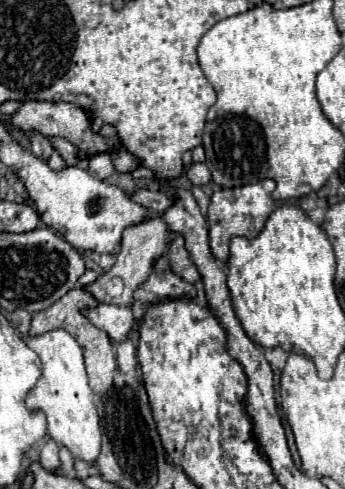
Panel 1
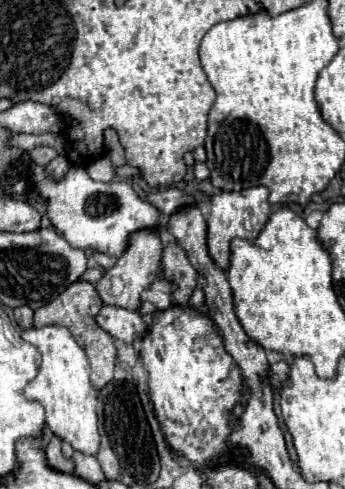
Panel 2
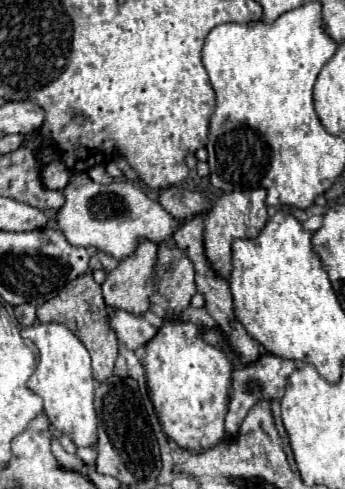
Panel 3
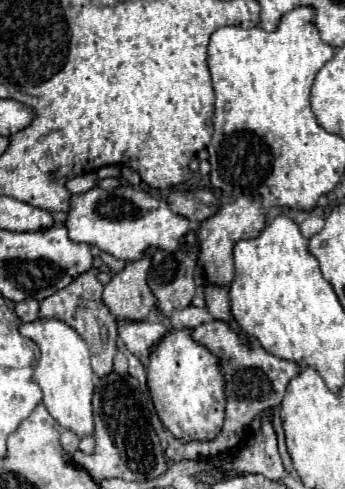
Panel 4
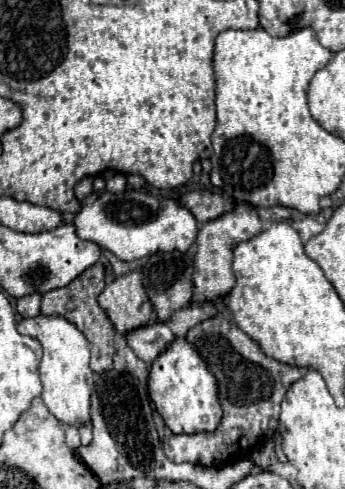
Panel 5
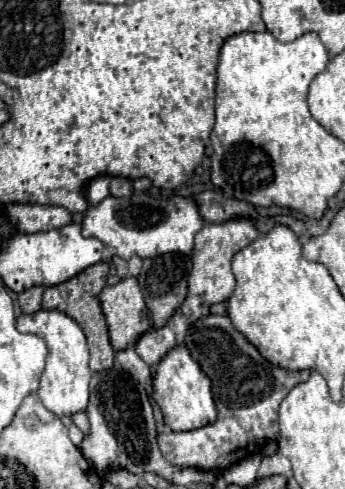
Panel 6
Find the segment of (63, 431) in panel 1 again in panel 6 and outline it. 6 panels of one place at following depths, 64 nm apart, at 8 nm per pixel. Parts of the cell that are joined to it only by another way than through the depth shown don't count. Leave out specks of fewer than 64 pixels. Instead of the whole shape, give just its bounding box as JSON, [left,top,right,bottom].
[16,308,92,416]

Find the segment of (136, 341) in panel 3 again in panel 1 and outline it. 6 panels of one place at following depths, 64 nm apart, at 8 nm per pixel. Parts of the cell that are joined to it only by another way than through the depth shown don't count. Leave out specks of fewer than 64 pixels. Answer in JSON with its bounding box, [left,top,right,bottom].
[84,304,136,342]

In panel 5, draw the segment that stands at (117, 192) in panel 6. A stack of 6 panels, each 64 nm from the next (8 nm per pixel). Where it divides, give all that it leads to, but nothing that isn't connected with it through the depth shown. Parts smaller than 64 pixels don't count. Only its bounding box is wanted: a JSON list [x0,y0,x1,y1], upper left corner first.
[106,174,128,192]

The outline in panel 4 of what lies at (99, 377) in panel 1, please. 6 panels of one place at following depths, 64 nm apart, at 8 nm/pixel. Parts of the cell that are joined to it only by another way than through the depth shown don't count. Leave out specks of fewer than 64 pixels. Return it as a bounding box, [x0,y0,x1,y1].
[40,268,116,378]

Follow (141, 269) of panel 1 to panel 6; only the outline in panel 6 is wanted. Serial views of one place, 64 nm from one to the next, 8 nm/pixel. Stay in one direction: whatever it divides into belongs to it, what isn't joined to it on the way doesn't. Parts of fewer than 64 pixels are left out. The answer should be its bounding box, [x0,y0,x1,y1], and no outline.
[100,278,150,350]

